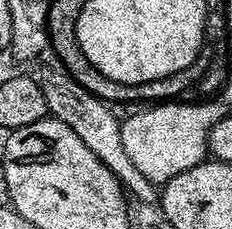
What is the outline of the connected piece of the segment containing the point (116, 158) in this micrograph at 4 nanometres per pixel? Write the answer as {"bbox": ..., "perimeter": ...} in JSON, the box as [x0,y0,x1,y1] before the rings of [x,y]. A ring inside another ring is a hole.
{"bbox":[36,68,159,207],"perimeter":[[[46,68],[36,74],[37,82],[46,98],[49,115],[77,132],[79,139],[114,172],[121,186],[138,204],[157,207],[159,189],[155,183],[142,175],[142,172],[131,163],[130,156],[126,155],[122,146],[119,117],[116,118],[110,112],[111,107],[107,103],[87,92],[61,69],[55,69]]]}

